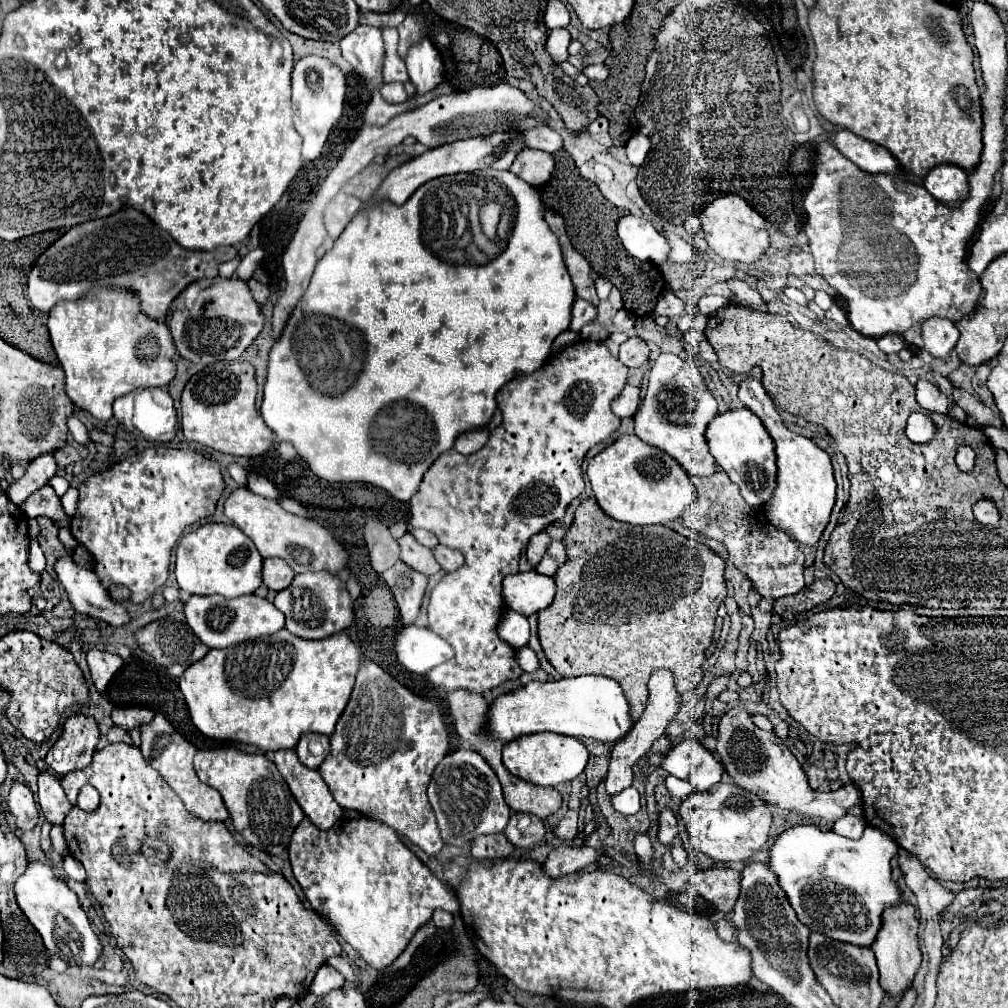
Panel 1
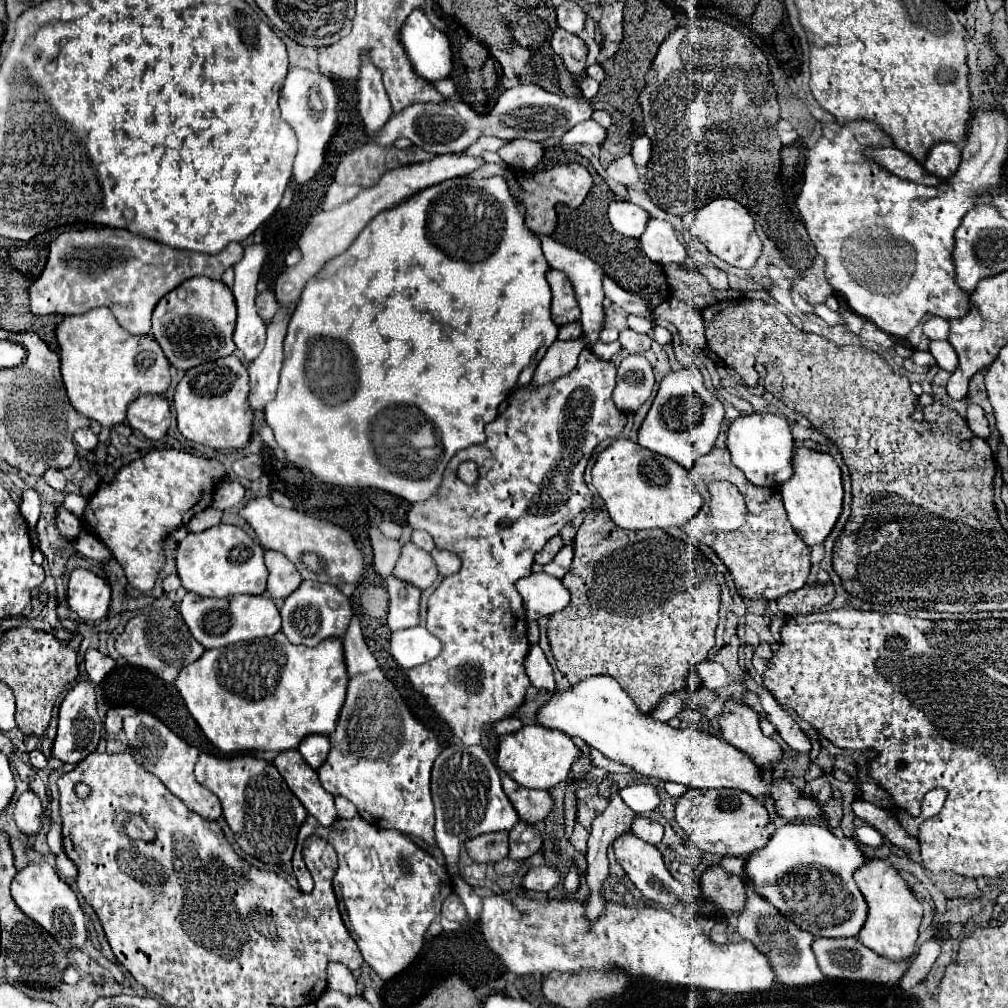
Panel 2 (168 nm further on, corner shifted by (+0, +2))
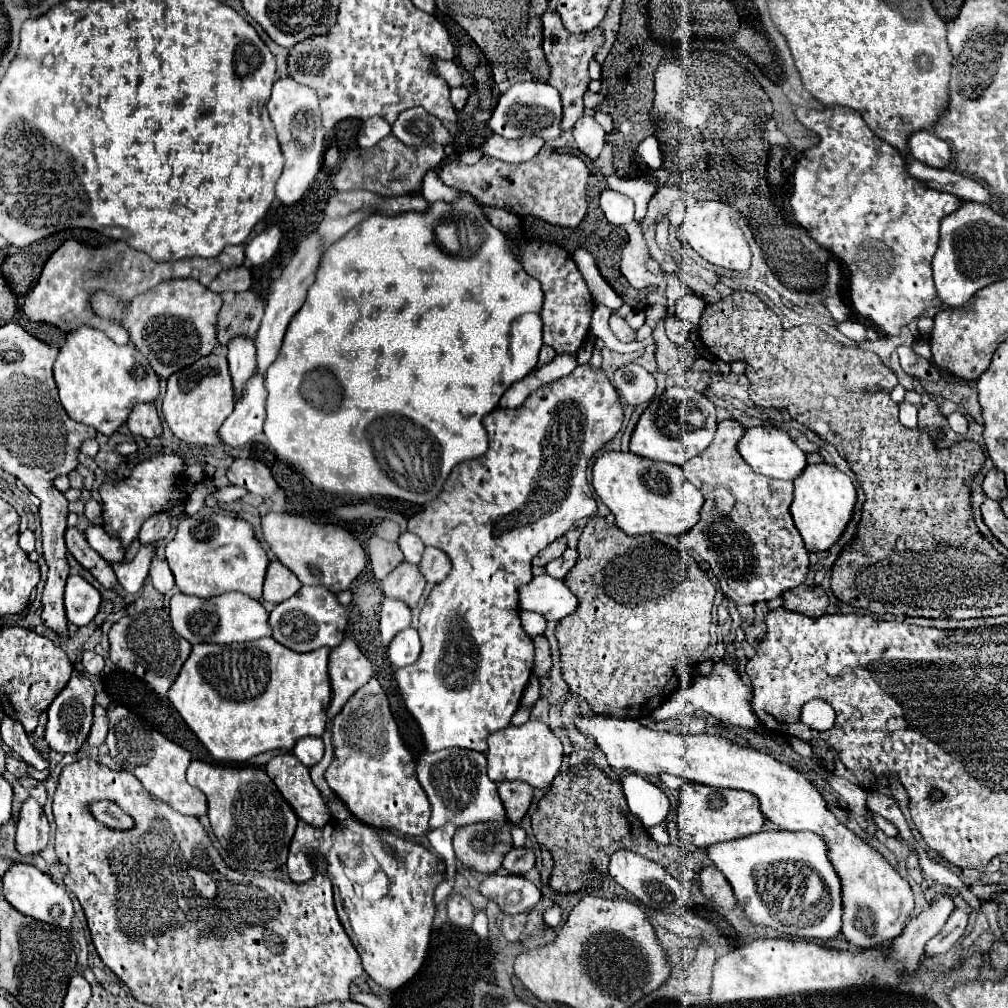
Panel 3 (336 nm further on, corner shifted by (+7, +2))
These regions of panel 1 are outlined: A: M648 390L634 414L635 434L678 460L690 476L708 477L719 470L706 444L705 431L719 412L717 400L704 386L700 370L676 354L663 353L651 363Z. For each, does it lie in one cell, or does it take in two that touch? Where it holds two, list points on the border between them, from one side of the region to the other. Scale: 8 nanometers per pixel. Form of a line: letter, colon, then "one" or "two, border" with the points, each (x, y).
A: one

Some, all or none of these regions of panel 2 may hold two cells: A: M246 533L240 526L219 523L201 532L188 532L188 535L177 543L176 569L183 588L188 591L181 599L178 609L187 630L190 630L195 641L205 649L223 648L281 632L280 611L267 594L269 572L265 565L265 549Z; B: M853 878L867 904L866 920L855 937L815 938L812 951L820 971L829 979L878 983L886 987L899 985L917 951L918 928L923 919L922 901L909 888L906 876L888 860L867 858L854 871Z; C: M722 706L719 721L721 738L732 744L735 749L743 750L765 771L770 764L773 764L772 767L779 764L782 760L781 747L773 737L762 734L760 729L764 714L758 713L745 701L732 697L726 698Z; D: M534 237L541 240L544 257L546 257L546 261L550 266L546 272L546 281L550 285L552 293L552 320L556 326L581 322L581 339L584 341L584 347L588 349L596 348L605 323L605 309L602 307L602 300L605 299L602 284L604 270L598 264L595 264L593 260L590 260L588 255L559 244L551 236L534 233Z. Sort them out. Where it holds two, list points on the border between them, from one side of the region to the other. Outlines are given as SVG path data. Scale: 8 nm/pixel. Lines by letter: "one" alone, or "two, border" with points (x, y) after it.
A: two, border (188, 592), (193, 591), (207, 597), (266, 594)
B: two, border (854, 937), (878, 954), (890, 959), (896, 960), (908, 956), (912, 957)
C: one
D: two, border (550, 268), (560, 269), (569, 280), (579, 306), (579, 320)

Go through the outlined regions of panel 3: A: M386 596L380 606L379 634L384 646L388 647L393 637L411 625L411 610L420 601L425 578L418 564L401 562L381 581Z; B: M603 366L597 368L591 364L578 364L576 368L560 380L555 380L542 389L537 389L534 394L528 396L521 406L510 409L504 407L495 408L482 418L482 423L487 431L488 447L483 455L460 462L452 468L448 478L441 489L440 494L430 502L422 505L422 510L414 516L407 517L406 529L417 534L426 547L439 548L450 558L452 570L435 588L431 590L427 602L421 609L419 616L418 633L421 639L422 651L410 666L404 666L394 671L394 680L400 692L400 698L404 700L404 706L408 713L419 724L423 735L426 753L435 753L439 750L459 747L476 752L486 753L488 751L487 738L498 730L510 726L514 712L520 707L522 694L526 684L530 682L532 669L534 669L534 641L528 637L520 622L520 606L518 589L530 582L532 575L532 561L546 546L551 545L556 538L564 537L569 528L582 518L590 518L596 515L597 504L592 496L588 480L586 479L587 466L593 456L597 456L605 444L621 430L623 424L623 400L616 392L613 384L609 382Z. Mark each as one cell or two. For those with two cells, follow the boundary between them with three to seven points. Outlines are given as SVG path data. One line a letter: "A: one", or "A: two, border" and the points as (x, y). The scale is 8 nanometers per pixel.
A: two, border (386, 597), (393, 597), (404, 601), (412, 608)
B: one

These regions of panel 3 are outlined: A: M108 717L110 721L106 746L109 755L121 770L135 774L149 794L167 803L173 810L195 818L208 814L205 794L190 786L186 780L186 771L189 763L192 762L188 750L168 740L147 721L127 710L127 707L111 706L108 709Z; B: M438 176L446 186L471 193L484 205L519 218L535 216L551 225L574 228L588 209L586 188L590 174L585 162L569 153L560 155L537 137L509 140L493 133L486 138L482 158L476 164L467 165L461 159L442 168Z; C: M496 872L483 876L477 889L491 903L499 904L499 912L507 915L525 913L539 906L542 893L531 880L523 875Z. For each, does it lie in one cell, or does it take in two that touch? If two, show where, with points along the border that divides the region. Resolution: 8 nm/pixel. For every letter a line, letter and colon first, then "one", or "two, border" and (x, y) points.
A: one
B: two, border (544, 143), (526, 161), (509, 162), (483, 154)
C: one

